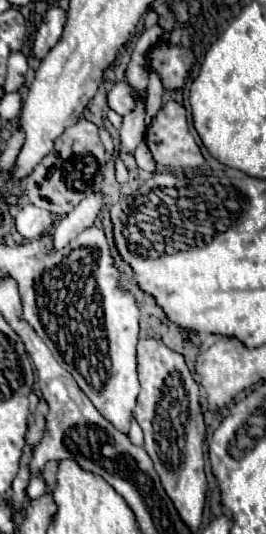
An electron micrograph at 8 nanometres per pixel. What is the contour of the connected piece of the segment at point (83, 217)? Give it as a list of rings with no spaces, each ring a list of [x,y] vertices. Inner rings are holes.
[[[91,192],[91,196],[81,200],[73,212],[61,216],[51,230],[51,234],[55,236],[55,248],[65,248],[71,238],[75,238],[85,228],[93,226],[101,208],[103,208],[101,192]]]

